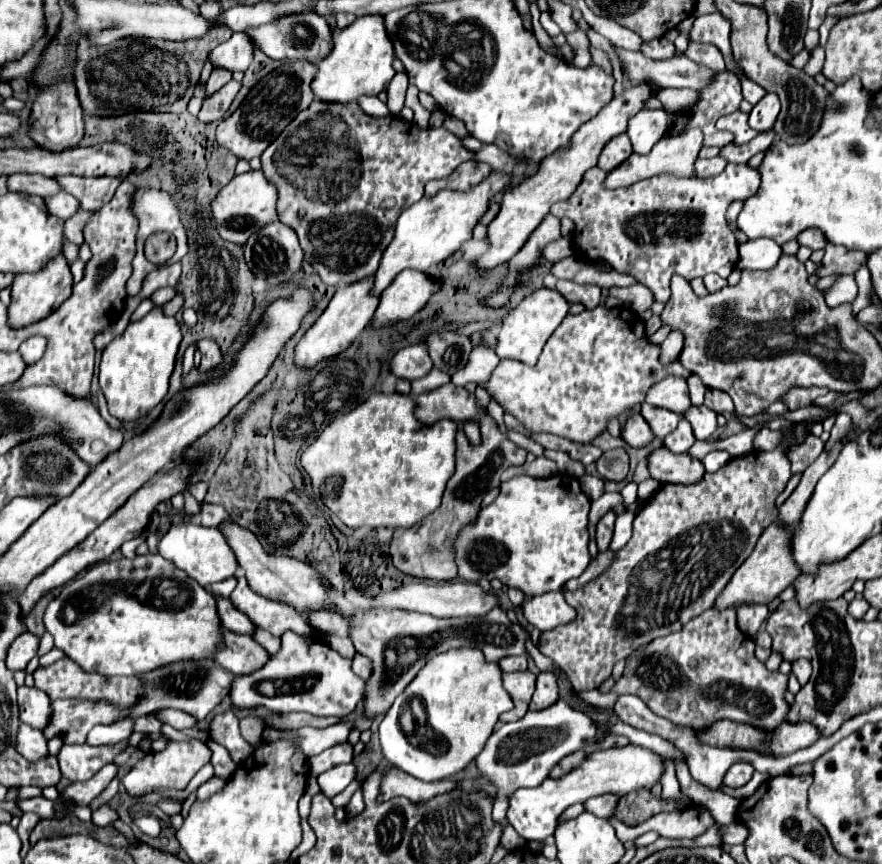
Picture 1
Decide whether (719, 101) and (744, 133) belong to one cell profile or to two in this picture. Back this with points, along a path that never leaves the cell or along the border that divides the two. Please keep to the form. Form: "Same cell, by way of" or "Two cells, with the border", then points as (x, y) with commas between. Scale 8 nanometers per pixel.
Two cells, with the border (733, 143), (735, 136), (731, 132), (718, 130), (716, 122), (722, 116), (731, 114), (739, 109)

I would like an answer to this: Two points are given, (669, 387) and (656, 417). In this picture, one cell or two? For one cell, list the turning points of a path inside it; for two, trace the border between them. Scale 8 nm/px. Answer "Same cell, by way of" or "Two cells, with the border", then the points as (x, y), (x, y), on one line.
Two cells, with the border (645, 403), (650, 404), (650, 406), (657, 406), (666, 410), (670, 410), (670, 412), (675, 412), (676, 414), (682, 416)

